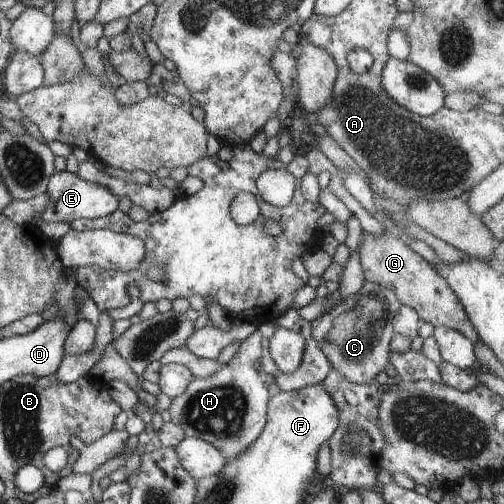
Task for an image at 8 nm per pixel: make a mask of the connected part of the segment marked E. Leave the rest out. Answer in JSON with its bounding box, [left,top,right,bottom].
[40,171,119,224]

